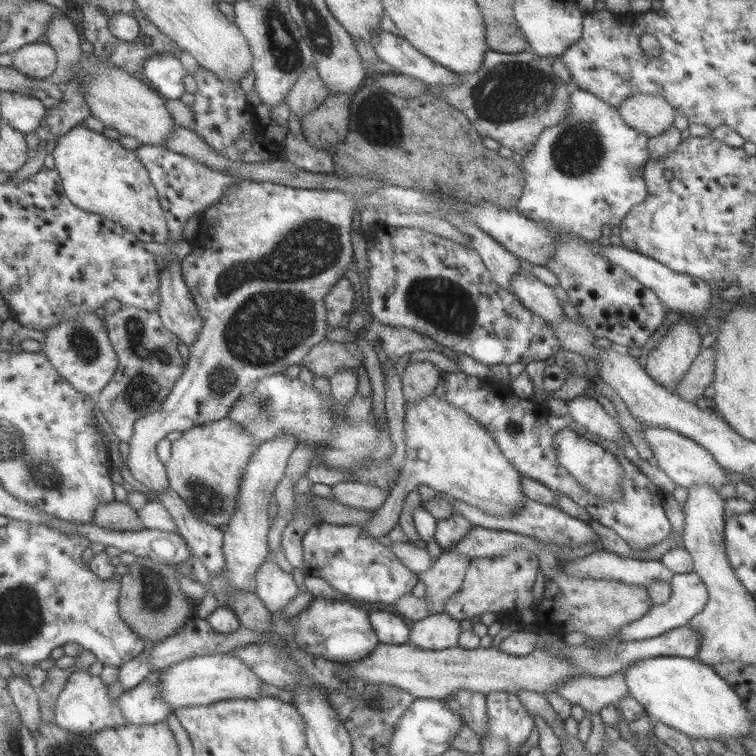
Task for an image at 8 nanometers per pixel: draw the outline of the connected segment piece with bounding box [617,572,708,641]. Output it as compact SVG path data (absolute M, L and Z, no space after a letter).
M689 572L687 574L673 573L670 580L670 587L671 594L667 601L660 605L651 605L647 613L641 616L640 619L623 625L623 627L619 629L617 637L620 637L623 641L653 638L672 628L687 624L687 622L691 620L691 617L695 616L707 602L708 592L695 572Z

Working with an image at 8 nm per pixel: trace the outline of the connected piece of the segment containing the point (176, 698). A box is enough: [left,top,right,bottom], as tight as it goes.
[161,653,265,713]

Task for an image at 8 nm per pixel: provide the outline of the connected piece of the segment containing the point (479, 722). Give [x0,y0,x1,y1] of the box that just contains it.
[452,689,486,739]

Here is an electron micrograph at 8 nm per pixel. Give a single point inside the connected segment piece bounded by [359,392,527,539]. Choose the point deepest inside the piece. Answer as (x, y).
(446, 450)

